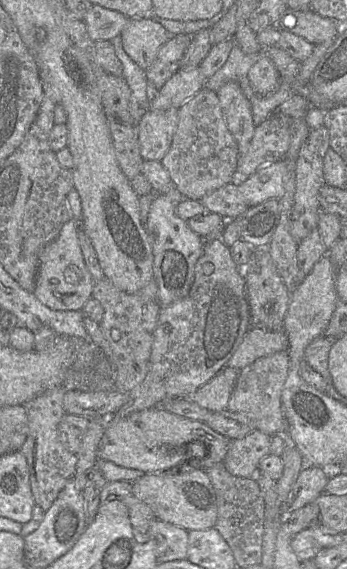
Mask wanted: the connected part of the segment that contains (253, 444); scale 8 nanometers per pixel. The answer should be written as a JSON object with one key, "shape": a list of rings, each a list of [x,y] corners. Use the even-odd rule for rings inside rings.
{"shape":[[[257,429],[243,438],[233,439],[223,460],[225,468],[238,477],[255,477],[261,460],[270,454],[270,447],[271,436]]]}

